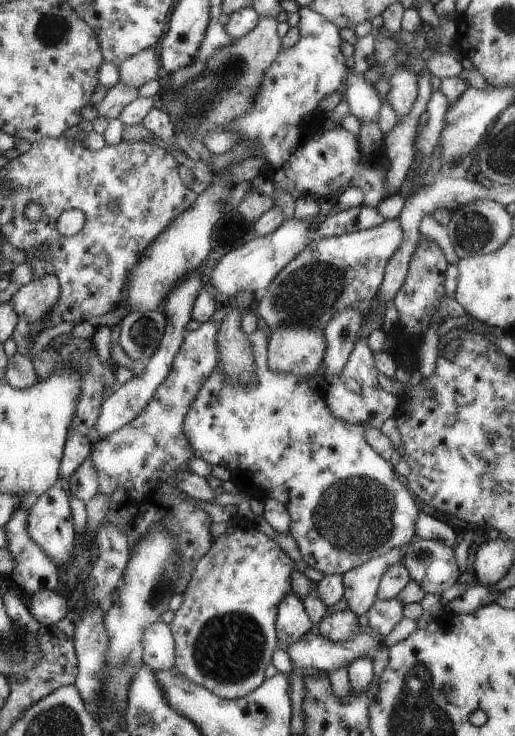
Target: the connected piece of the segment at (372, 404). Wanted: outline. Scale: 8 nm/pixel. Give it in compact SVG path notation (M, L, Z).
M358 338L346 367L340 372L340 377L329 384L325 392L326 404L328 410L332 410L332 416L374 429L380 429L388 418L393 418L397 398L381 388L378 374L375 354L370 349L367 338Z

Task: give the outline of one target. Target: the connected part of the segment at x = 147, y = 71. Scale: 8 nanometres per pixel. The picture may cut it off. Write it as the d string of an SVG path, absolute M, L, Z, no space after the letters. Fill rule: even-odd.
M150 46L138 54L130 56L118 66L118 82L130 86L130 88L140 89L144 84L158 77L160 63L156 56L155 46Z

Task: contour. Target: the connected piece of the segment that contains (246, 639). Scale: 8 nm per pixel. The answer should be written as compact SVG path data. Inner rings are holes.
M245 511L232 517L231 521L233 522L233 525L230 526L224 534L213 540L212 546L210 546L208 552L206 552L196 564L192 578L182 593L183 602L178 609L174 610L174 618L169 626L175 642L176 656L170 670L174 670L174 672L180 674L182 678L190 680L192 684L198 684L198 686L210 690L212 694L216 694L219 698L241 699L246 696L246 694L256 690L256 688L266 680L264 675L265 670L267 666L271 664L272 655L277 649L276 618L278 615L278 604L280 604L280 600L293 589L291 586L291 574L292 571L296 569L296 566L295 562L284 553L282 548L280 548L276 540L268 538L266 534L262 534L262 532L257 530L256 522Z

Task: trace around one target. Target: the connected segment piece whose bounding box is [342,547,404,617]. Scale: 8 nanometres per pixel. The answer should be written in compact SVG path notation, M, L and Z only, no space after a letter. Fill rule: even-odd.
M390 548L381 556L374 556L366 560L361 566L352 568L343 575L346 592L342 606L352 610L356 617L360 617L370 610L377 600L380 580L386 569L403 560L404 548Z

